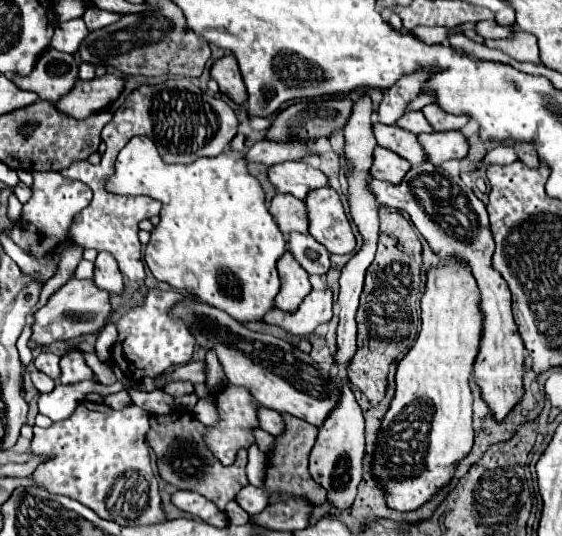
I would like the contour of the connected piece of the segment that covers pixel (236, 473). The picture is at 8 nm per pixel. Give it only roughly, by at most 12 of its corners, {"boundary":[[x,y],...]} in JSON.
{"boundary":[[187,410],[151,416],[159,476],[219,510],[247,484],[247,450],[223,466]]}

